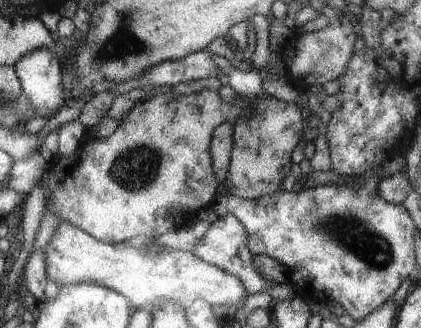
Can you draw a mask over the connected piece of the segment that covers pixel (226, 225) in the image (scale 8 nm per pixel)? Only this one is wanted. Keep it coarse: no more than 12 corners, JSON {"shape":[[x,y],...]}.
{"shape":[[226,214],[190,253],[241,281],[247,297],[263,289],[273,301],[295,296],[258,274],[246,230]]}

